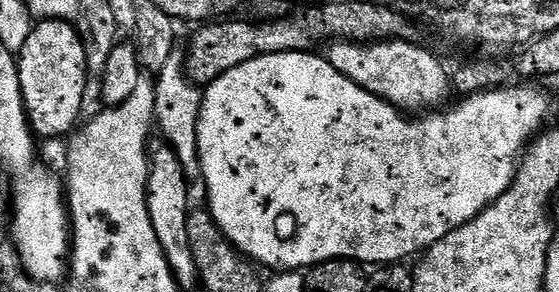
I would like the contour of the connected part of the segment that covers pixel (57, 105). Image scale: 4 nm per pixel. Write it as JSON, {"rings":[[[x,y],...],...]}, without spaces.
{"rings":[[[65,19],[39,21],[26,38],[24,48],[18,53],[18,71],[24,110],[28,114],[28,123],[33,133],[37,137],[64,135],[67,137],[77,127],[76,119],[79,118],[80,107],[84,104],[84,83],[90,79],[86,54],[79,32]]]}

